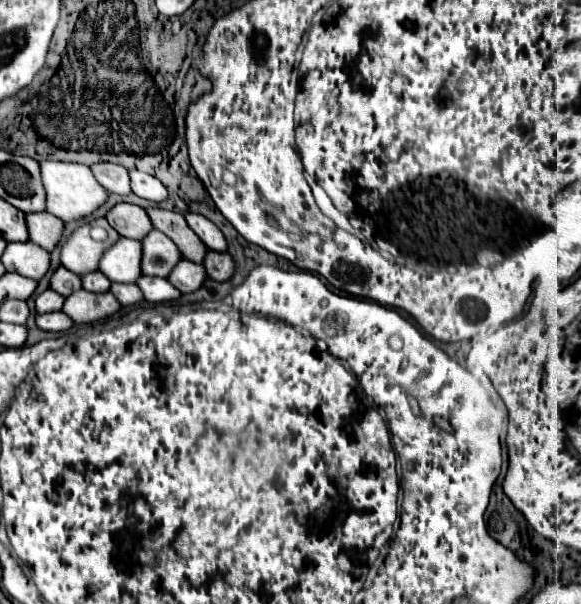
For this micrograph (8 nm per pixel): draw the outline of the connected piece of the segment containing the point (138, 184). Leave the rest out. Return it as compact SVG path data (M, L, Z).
M133 170L129 174L131 174L131 188L139 198L145 198L151 202L163 202L169 198L167 188L155 176L149 176L149 174L137 172L137 170Z

